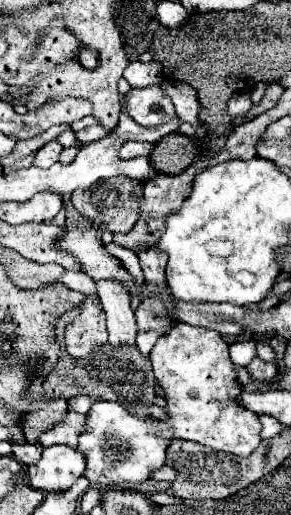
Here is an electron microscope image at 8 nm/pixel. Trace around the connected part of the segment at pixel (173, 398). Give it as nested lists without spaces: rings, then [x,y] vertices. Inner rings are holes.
[[[177,324],[169,334],[157,340],[149,358],[151,358],[153,374],[159,386],[165,390],[165,398],[169,404],[167,412],[171,418],[169,420],[139,420],[127,410],[123,410],[117,402],[95,402],[91,410],[87,412],[87,418],[89,418],[87,428],[85,428],[85,434],[79,436],[79,446],[77,446],[77,450],[85,454],[87,468],[83,476],[89,480],[91,488],[103,488],[107,484],[129,486],[129,484],[139,484],[147,480],[151,470],[165,464],[165,450],[173,438],[193,440],[213,450],[223,450],[223,452],[237,454],[237,456],[249,456],[261,442],[259,438],[261,424],[257,420],[257,414],[239,406],[235,400],[241,392],[241,386],[237,382],[237,374],[229,358],[229,344],[219,336],[219,332],[211,328],[203,328],[203,326]]]

